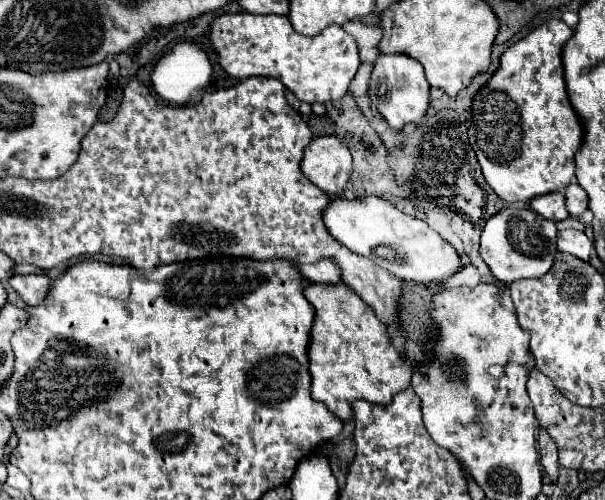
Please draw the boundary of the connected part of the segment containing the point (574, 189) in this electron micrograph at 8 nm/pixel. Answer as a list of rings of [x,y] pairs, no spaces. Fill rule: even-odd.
[[[569,184],[565,190],[565,198],[567,198],[567,210],[573,218],[581,216],[587,210],[587,192],[579,186],[579,184]]]

